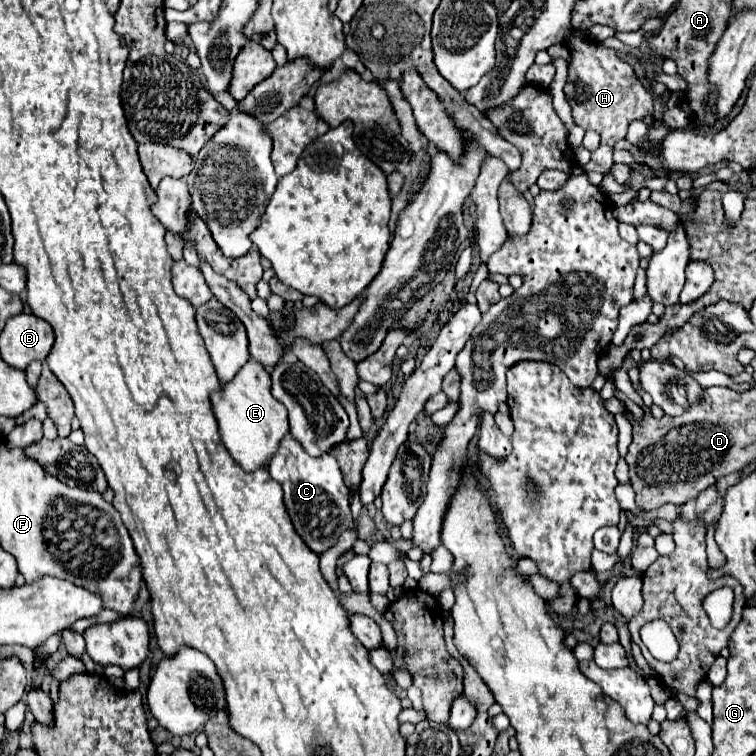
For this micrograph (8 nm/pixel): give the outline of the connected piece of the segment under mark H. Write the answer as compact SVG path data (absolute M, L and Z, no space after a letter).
M571 36L569 42L589 42L589 48L571 50L565 96L573 108L573 120L577 126L595 130L601 136L599 148L591 154L591 160L583 166L583 170L607 174L613 164L613 144L625 138L629 120L643 120L653 114L653 94L639 82L633 68L621 60L615 50L609 50L587 36Z

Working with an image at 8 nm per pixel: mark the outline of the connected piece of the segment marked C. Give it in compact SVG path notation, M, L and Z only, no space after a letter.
M289 434L285 436L277 456L273 456L273 460L269 462L269 472L283 486L285 506L295 526L295 532L315 554L329 550L337 542L339 534L349 524L353 524L349 512L349 490L343 482L339 464L331 454L321 454L313 458Z

